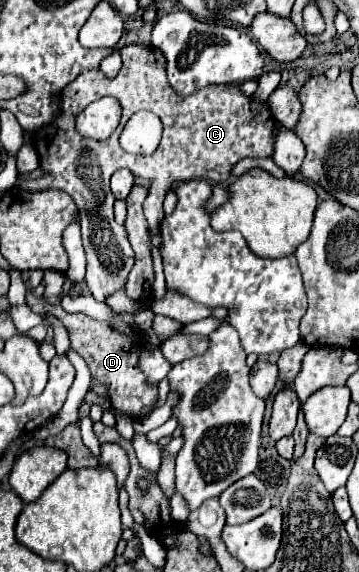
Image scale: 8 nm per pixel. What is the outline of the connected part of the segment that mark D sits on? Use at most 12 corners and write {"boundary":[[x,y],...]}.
{"boundary":[[26,291],[34,313],[63,321],[115,409],[143,417],[157,401],[137,367],[139,339]]}

